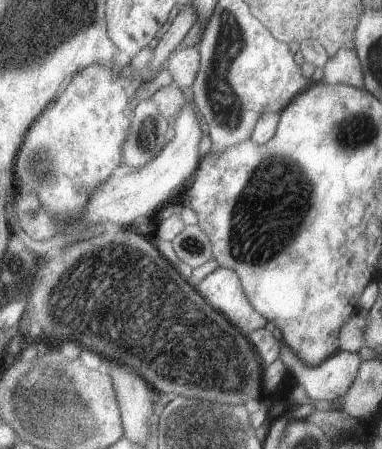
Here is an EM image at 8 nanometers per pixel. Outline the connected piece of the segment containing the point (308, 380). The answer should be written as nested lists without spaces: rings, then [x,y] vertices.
[[[283,343],[282,348],[280,348],[279,358],[288,369],[289,374],[296,378],[300,387],[304,388],[308,399],[316,400],[316,402],[324,400],[332,402],[332,400],[344,396],[350,390],[350,386],[352,386],[352,382],[356,378],[358,367],[362,362],[362,358],[360,358],[358,352],[340,350],[334,356],[324,360],[322,364],[312,368],[306,366],[306,364],[302,364],[296,353],[292,352],[292,349],[286,343]]]

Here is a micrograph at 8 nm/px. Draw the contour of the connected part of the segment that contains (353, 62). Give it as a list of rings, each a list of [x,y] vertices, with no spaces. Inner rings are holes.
[[[352,48],[340,49],[334,56],[329,57],[324,66],[324,76],[321,80],[328,84],[350,84],[363,88],[364,75],[358,54]]]

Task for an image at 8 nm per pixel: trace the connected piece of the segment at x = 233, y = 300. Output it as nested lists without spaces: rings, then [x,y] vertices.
[[[218,267],[202,280],[193,282],[204,300],[220,311],[245,336],[266,326],[266,318],[252,308],[238,275],[232,269]]]

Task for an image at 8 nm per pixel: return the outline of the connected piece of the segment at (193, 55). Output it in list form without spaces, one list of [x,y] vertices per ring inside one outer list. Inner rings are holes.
[[[195,46],[178,48],[172,54],[167,68],[172,76],[173,84],[182,89],[190,88],[194,84],[200,63],[201,54]]]

